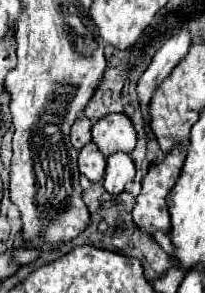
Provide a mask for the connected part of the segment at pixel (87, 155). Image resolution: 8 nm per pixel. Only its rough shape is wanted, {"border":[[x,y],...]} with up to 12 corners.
{"border":[[89,142],[79,152],[79,170],[91,182],[105,176],[105,156]]}

